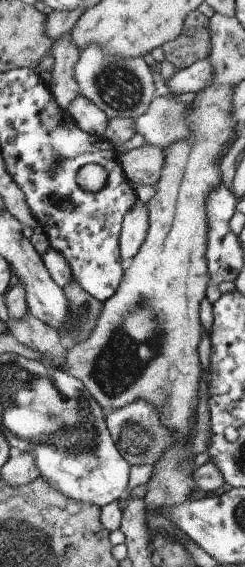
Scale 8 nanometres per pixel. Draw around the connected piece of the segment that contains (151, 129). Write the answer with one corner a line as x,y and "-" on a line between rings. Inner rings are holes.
175,94
154,97
144,114
133,120
134,132
144,138
146,145
162,150
172,142
184,140
188,136
184,112
186,106
176,100

